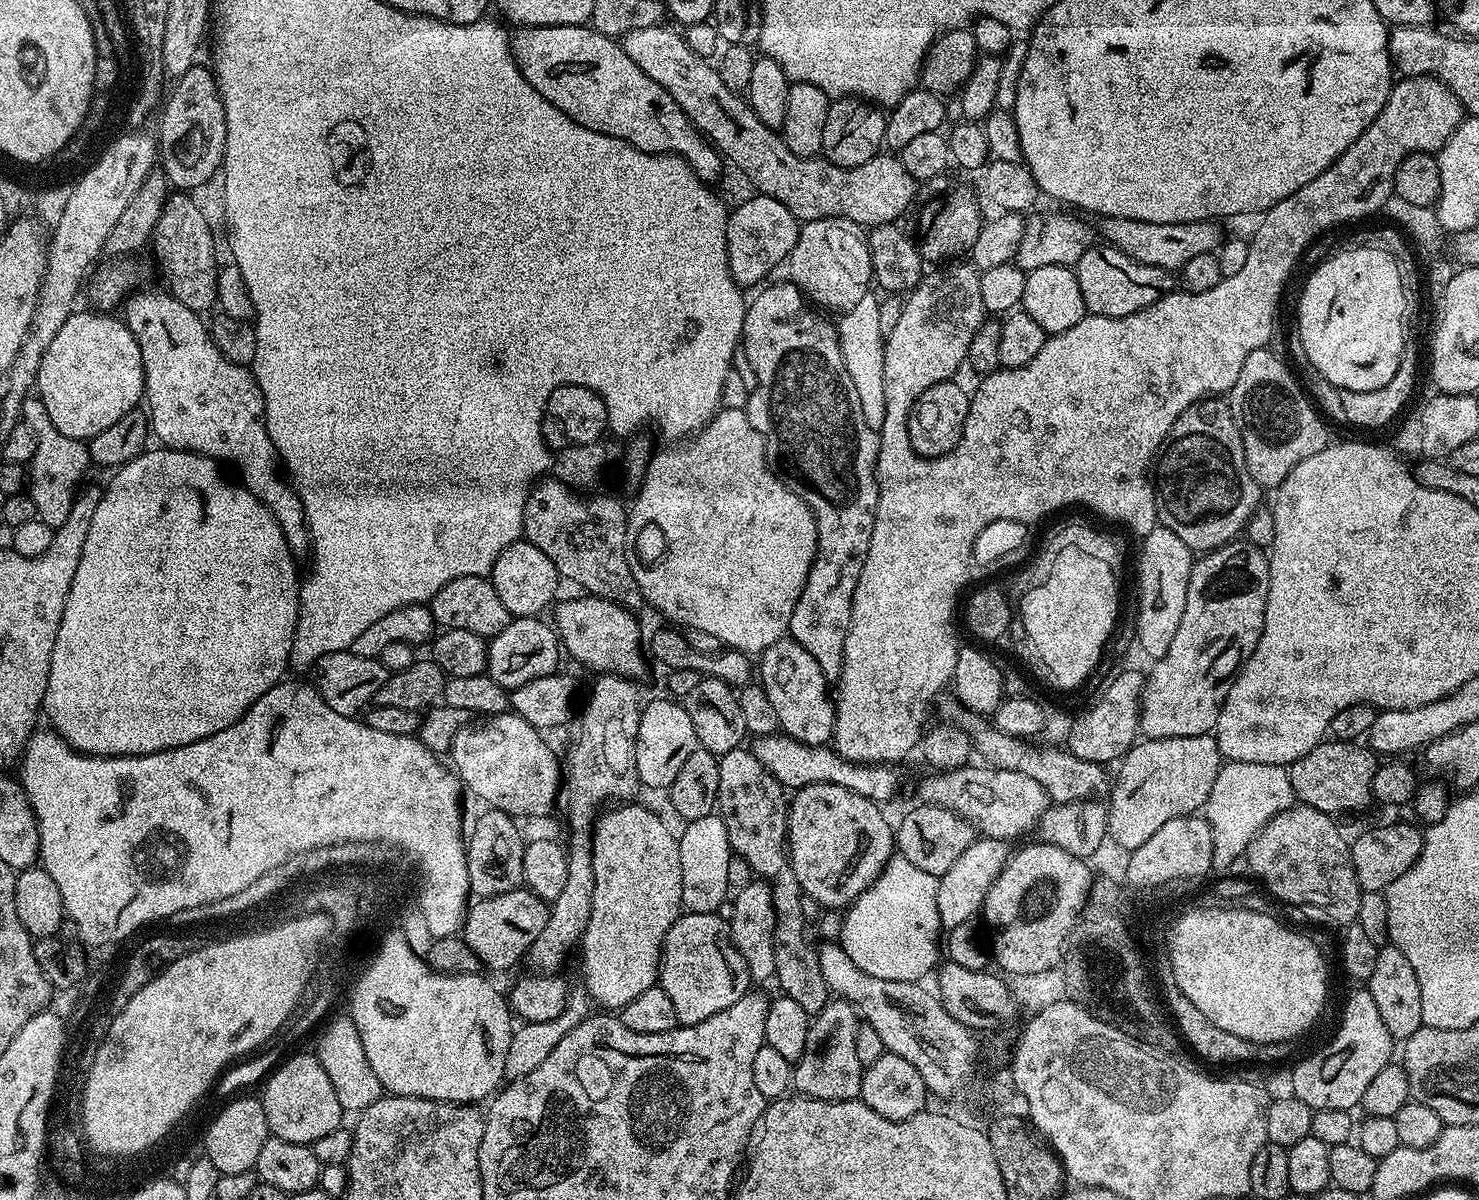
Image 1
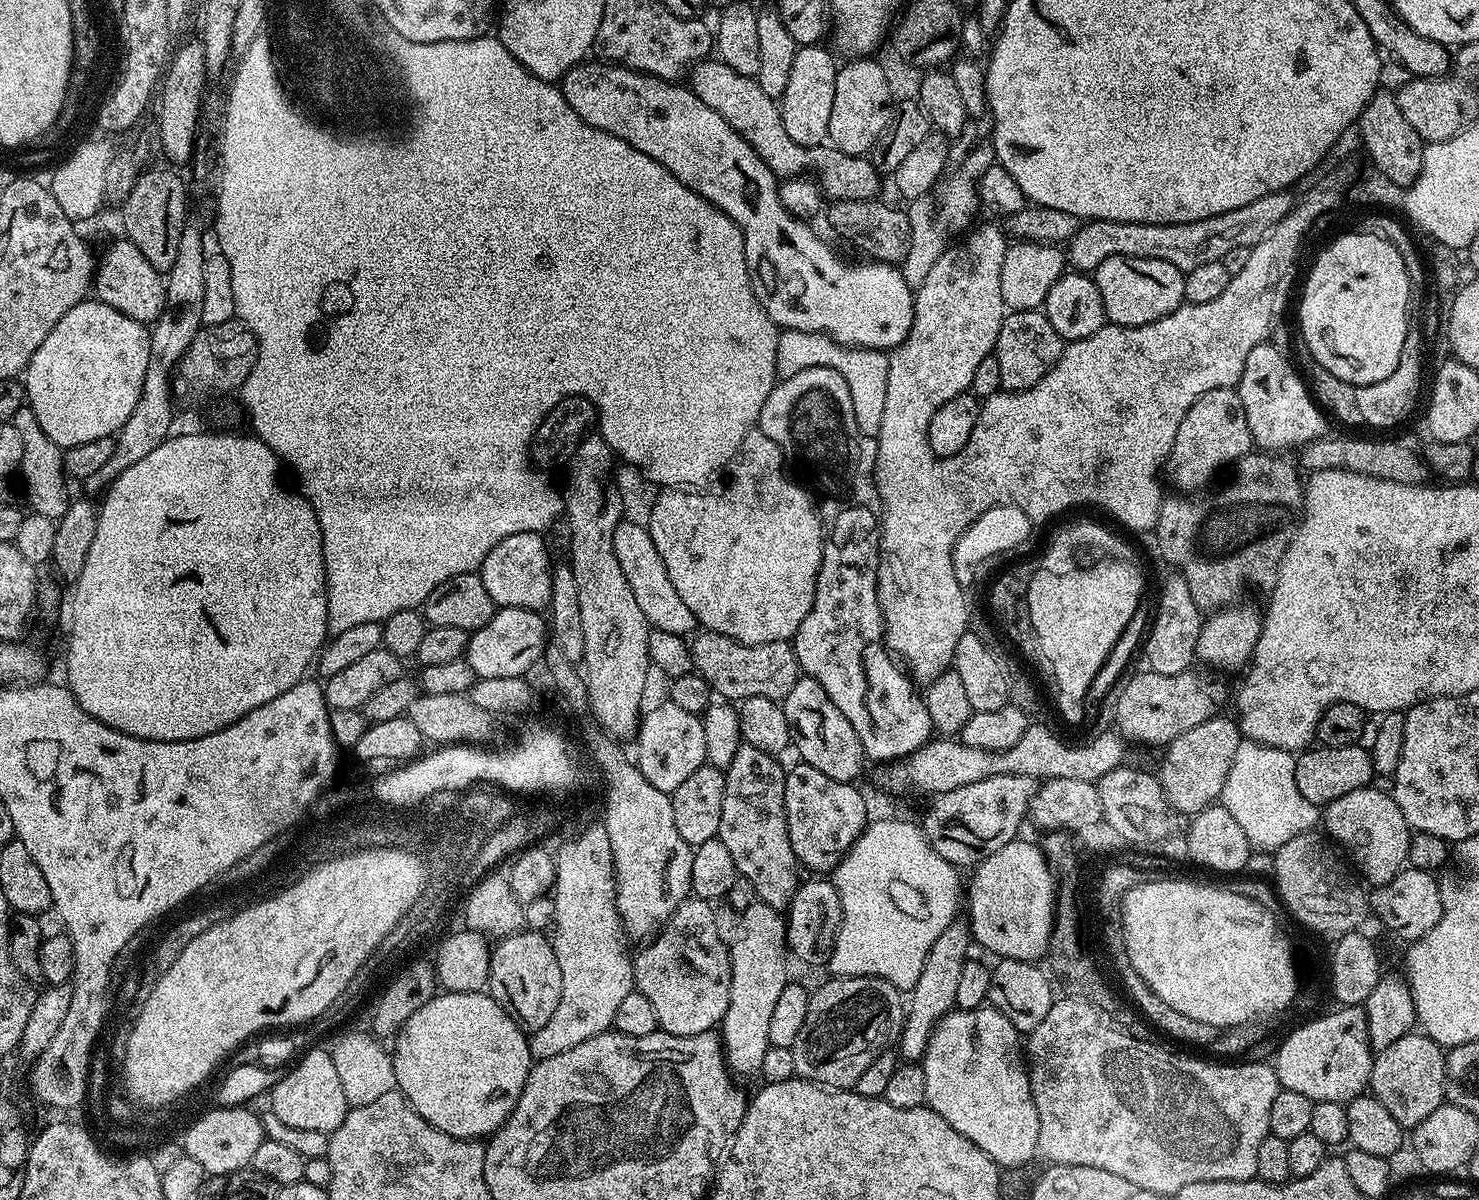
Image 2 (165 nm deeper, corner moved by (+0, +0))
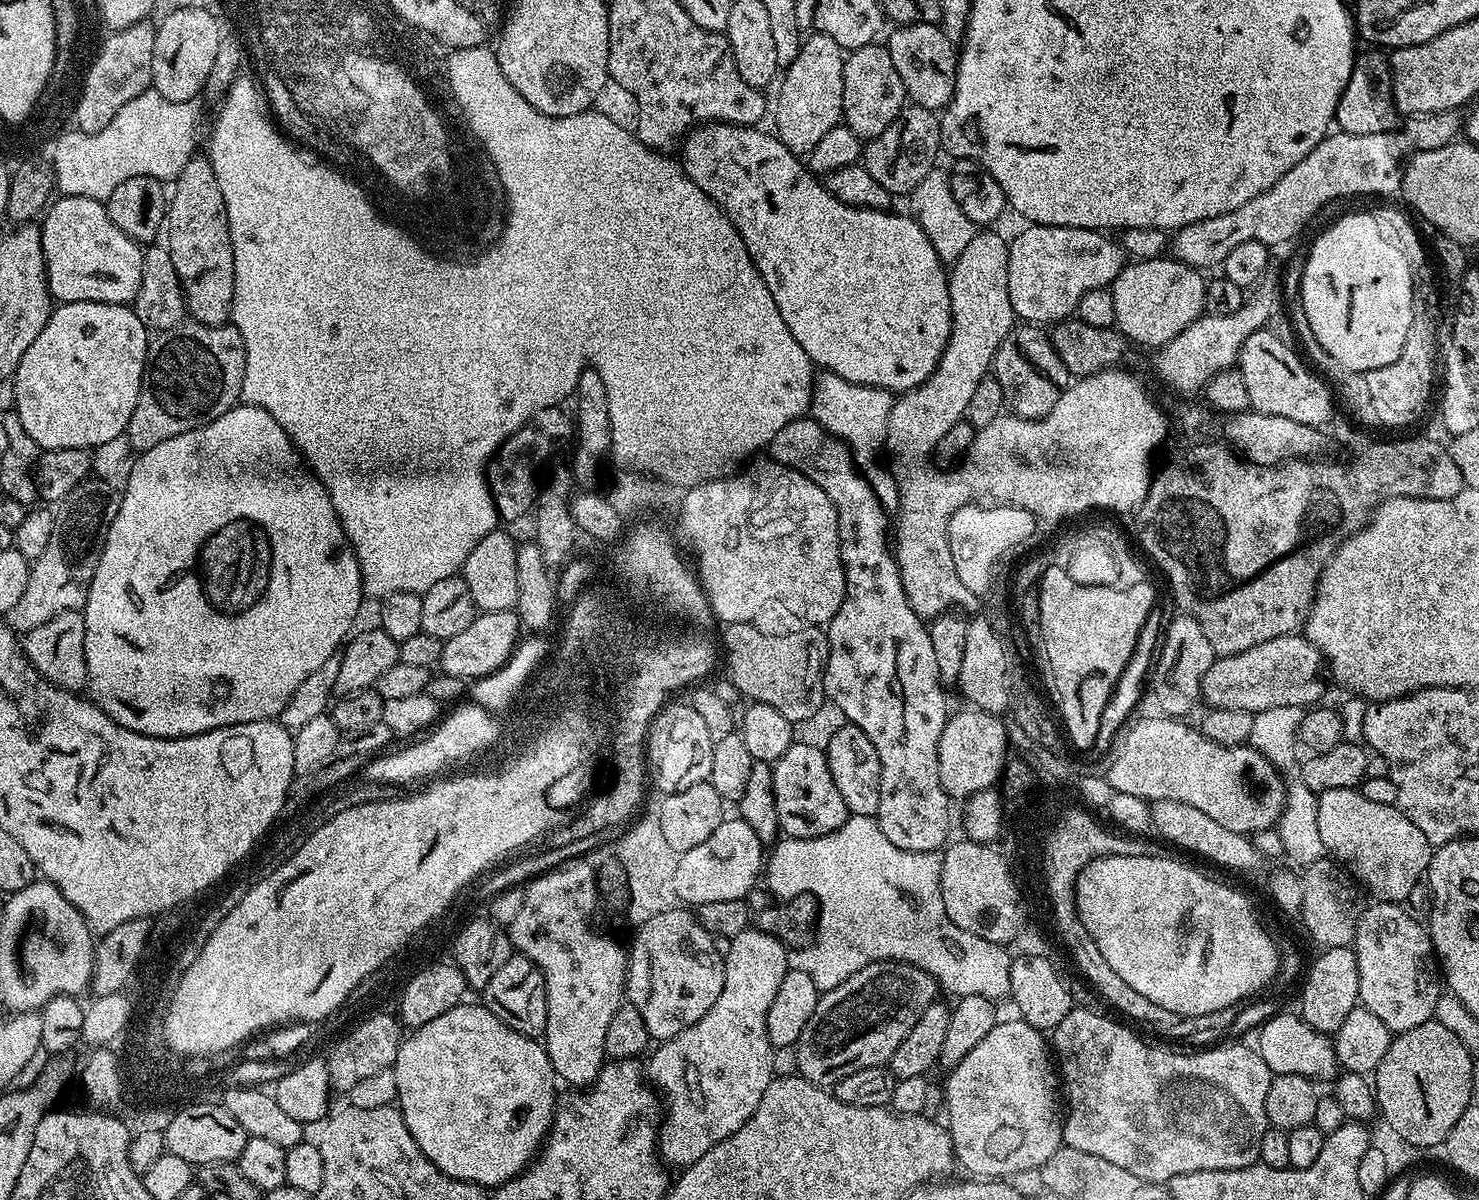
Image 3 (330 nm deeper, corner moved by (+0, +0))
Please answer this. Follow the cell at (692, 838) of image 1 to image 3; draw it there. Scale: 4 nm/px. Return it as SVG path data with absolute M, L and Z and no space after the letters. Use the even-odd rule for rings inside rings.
M726 818L701 845L679 855L676 894L683 905L696 908L711 902L745 899L763 866L764 844L753 828L741 818Z

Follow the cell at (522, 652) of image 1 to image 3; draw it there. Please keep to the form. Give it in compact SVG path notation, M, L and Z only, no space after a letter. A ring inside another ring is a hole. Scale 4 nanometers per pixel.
M515 611L480 612L474 622L466 626L466 630L444 641L439 667L445 676L457 676L459 680L475 682L498 671L510 658L521 636L522 625Z

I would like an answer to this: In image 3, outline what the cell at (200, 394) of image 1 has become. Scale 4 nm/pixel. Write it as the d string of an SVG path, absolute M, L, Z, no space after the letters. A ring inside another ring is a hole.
M61 195L60 200L53 199L49 203L46 211L43 213L42 221L39 225L40 245L44 250L44 258L48 266L48 290L53 301L60 304L69 304L70 302L98 302L99 304L123 304L131 305L135 301L138 290L144 281L144 254L141 245L137 241L130 239L122 230L118 230L118 226L114 226L114 222L110 218L105 201L95 200L94 198L86 198L85 196L65 196Z

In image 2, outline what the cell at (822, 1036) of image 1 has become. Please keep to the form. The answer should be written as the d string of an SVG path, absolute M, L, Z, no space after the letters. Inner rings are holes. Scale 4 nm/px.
M877 976L828 978L817 992L813 991L809 995L806 1022L802 1022L798 1038L794 1038L791 1050L796 1076L829 1090L848 1090L855 1086L858 1078L862 1078L862 1070L866 1070L866 1066L870 1066L870 1062L874 1062L878 1054L889 1051L900 1039L906 1015L906 1000L900 996L903 996L901 989Z

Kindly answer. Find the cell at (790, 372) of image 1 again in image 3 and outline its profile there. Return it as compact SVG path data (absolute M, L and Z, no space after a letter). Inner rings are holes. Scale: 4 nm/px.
M801 418L782 426L782 430L774 434L770 456L779 464L797 468L810 478L810 482L814 482L814 486L822 486L822 490L826 490L826 498L830 498L838 510L838 538L846 590L842 606L838 606L838 614L834 614L826 626L828 656L824 659L824 694L830 704L844 715L843 719L858 726L858 730L874 742L874 750L878 750L882 778L874 819L882 834L886 834L894 846L911 852L940 852L949 839L950 797L938 774L938 742L948 721L950 707L944 697L946 688L938 674L928 624L908 605L906 590L902 586L900 568L890 543L889 513L868 485L863 472L856 467L852 449L814 419Z

